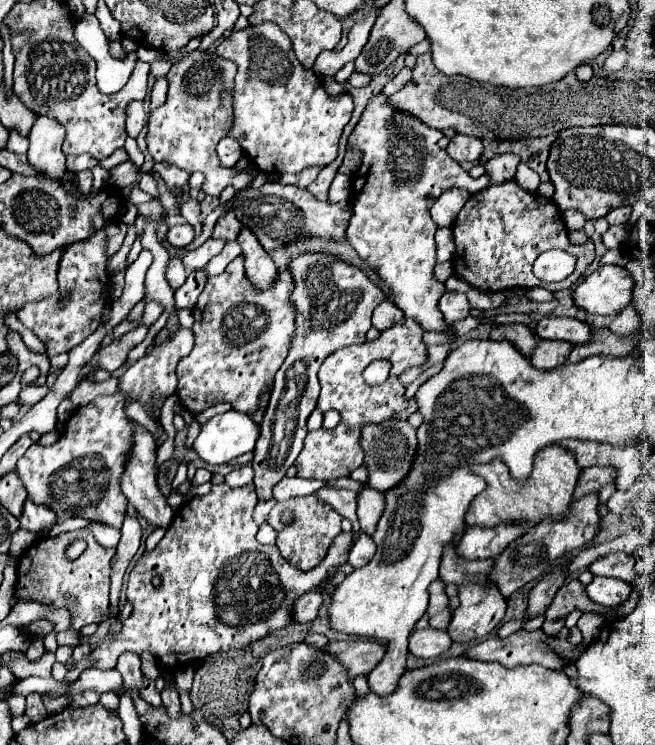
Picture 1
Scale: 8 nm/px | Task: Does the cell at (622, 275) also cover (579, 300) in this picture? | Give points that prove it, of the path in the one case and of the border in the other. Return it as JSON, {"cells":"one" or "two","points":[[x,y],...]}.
{"cells":"one","points":[[593,292]]}

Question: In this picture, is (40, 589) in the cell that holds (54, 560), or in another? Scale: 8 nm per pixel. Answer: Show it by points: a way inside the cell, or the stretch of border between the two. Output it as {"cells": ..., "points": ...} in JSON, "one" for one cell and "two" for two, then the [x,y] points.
{"cells":"one","points":[[50,575]]}

